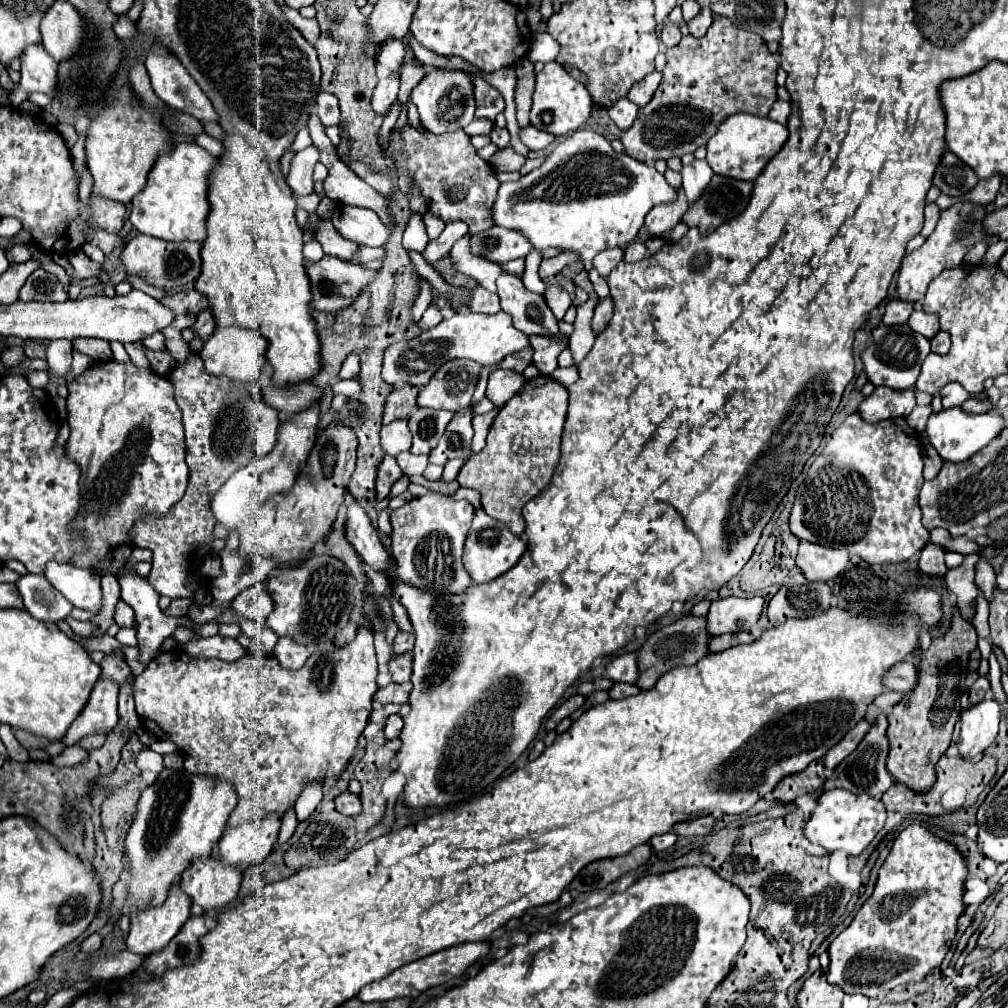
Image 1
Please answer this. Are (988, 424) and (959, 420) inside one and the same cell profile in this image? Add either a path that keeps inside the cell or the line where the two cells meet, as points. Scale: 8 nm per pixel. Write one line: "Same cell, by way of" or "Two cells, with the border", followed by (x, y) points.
Same cell, by way of (974, 423)

